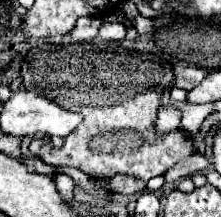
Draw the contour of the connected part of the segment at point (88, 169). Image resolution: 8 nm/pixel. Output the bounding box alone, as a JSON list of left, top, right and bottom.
[22,44,194,182]

